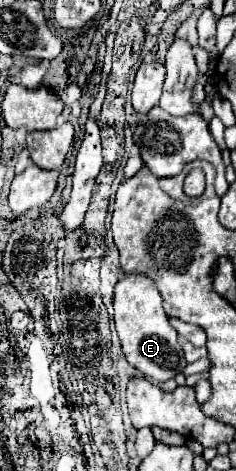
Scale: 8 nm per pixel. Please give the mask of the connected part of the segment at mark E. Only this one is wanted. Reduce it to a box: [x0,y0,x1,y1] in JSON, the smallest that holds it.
[114,272,184,382]

